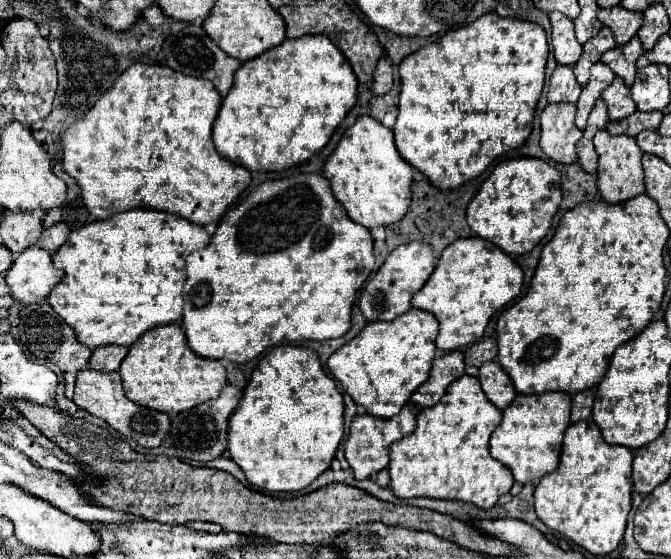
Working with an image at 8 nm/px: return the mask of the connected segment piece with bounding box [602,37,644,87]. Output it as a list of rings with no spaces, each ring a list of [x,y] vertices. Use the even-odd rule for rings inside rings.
[[[632,37],[626,45],[614,47],[602,55],[602,63],[606,63],[618,77],[624,79],[624,83],[630,87],[636,77],[636,59],[644,53],[640,39]]]

